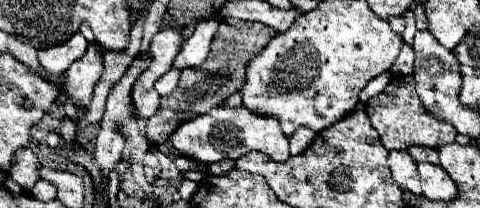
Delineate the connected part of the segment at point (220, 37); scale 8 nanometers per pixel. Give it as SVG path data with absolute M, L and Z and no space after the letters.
M234 18L222 20L220 28L212 40L212 48L210 48L206 62L200 68L182 70L178 88L170 96L164 96L160 100L160 108L148 120L148 126L146 126L150 140L154 140L156 144L164 142L178 124L182 124L190 118L196 118L200 114L206 114L214 106L220 106L230 94L238 92L244 84L248 62L264 50L268 40L274 38L274 34L276 32L272 32L272 28L268 28L266 24L260 24L260 22L244 22L244 20L234 20Z

